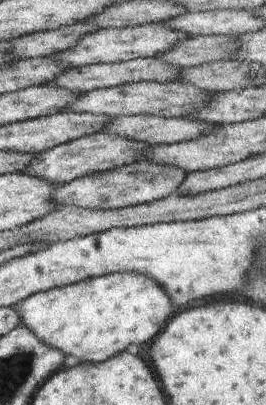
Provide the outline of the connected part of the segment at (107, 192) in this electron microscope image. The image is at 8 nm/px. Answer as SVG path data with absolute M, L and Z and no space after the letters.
M140 160L131 163L131 165L123 165L123 167L117 167L117 169L103 173L93 173L93 175L87 175L87 177L77 178L69 183L59 185L53 191L53 201L57 205L63 206L116 210L169 197L177 190L177 187L180 187L185 177L187 177L185 169Z

